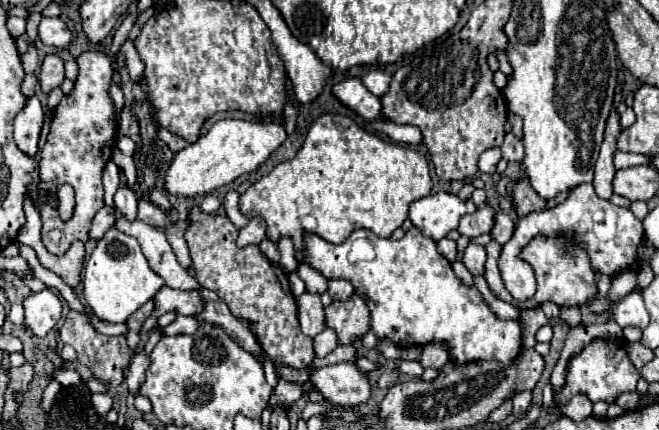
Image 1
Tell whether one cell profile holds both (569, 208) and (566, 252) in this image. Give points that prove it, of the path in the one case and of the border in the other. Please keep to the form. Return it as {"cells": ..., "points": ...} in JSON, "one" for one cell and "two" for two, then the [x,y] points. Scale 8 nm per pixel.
{"cells":"two","points":[[527,247],[527,244],[530,244],[536,237],[544,239],[568,238],[571,244],[587,252],[591,268],[596,272],[596,275]]}

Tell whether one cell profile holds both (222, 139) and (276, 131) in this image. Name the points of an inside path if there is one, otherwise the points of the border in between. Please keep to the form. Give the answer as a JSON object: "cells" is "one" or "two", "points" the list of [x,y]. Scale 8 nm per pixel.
{"cells":"one","points":[[222,133]]}

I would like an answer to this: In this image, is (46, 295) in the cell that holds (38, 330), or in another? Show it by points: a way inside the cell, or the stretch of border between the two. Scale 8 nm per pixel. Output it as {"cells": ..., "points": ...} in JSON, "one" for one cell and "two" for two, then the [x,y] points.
{"cells":"one","points":[[36,327]]}

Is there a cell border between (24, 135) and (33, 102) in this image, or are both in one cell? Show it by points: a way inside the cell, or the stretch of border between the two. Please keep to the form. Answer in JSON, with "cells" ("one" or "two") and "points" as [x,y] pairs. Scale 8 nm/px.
{"cells":"one","points":[[26,119]]}

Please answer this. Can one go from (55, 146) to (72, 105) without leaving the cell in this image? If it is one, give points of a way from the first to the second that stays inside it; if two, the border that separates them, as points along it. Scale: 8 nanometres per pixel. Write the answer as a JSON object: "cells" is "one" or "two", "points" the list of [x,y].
{"cells":"one","points":[[63,129]]}

